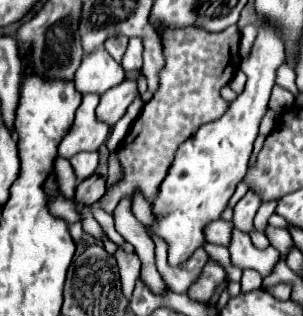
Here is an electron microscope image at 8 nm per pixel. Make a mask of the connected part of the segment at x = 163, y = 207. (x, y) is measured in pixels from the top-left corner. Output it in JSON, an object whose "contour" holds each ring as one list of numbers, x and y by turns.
{"contour":[[262,22,254,46,240,66,240,70,248,76,244,92,230,104,228,112,222,118,204,124,178,148,174,164,164,178,164,184,160,186,160,196,156,196,156,200,152,202,158,222,150,228,154,234,168,240,168,262,172,266,182,264,196,248,202,248,202,244,206,242,202,232,204,226,220,218,238,182,244,178,252,154,252,144,258,136,260,120,268,108,276,68,284,60,286,56,280,32,276,32,272,24]]}

